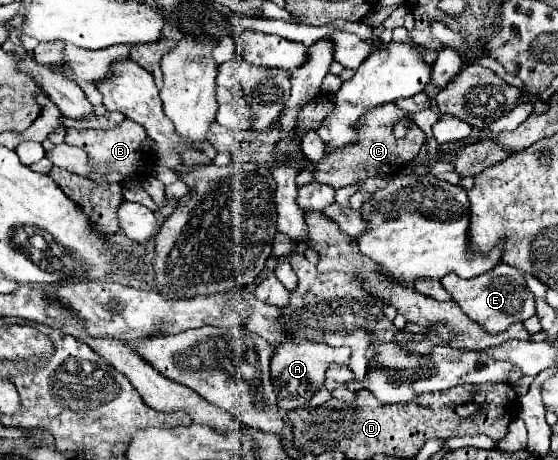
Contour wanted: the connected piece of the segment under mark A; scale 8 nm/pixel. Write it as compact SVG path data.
M305 338L301 342L275 346L271 356L271 380L275 384L279 408L295 410L299 406L305 406L313 396L313 390L323 388L323 376L327 368L331 364L347 364L349 356L351 356L349 348L331 348L327 344L315 344Z

